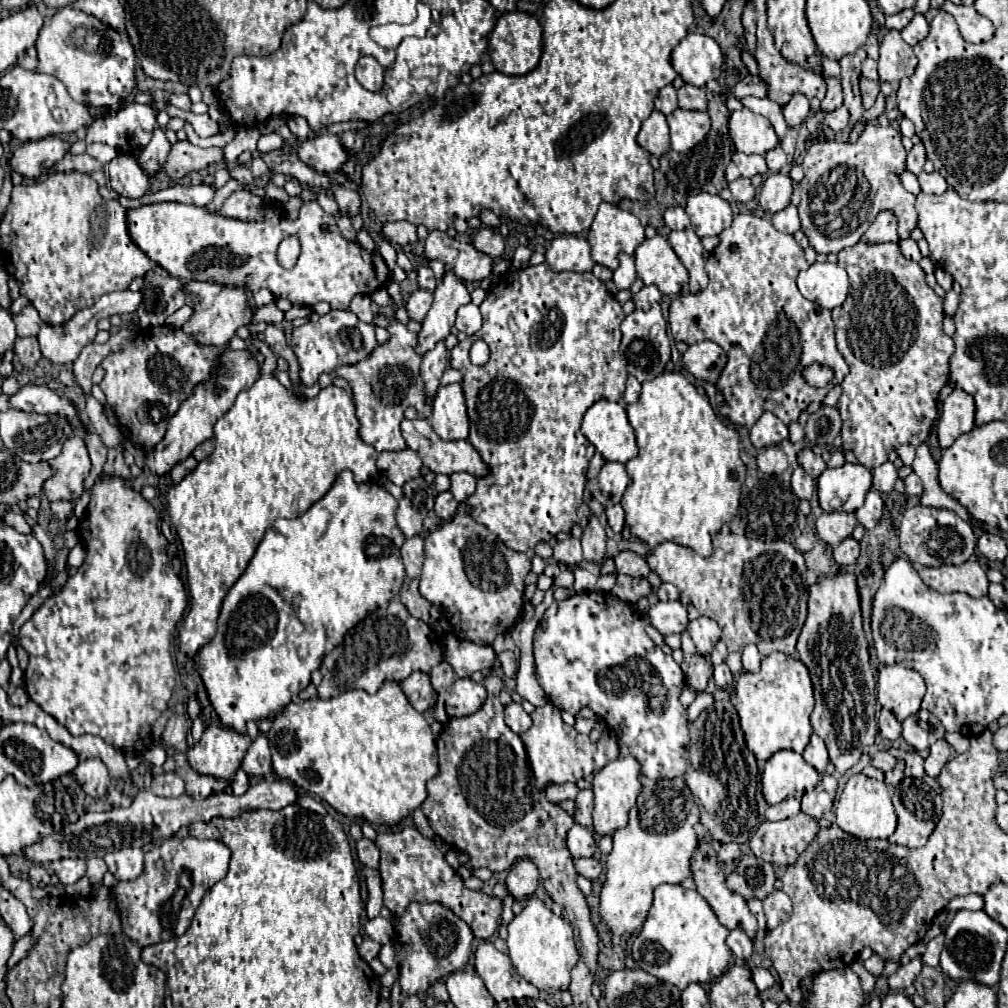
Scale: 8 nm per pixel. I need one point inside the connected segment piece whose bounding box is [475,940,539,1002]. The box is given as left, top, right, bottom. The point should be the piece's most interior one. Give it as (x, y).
(495, 968)

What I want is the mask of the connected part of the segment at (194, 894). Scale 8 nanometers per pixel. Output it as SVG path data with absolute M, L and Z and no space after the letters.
M177 836L163 840L159 846L155 846L153 850L149 850L145 854L145 868L139 878L129 880L129 882L119 882L113 888L117 906L121 912L123 932L131 940L135 940L139 944L139 948L183 936L183 932L187 932L187 928L191 926L191 920L193 920L195 910L199 908L203 896L213 888L215 882L219 882L227 874L229 858L231 858L229 848L219 840L197 840L191 836L187 836L183 840L179 840Z

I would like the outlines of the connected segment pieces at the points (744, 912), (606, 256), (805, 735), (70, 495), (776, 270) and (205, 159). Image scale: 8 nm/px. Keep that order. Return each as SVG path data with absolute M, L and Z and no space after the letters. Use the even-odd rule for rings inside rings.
M701 840L699 842L699 846L697 846L697 850L695 850L695 854L693 854L693 862L691 862L691 872L693 872L693 878L695 878L695 882L697 882L697 892L707 900L707 904L713 908L713 912L717 914L717 918L719 918L719 922L725 926L725 928L743 928L743 932L747 932L747 936L751 936L751 940L755 940L755 936L757 936L757 920L755 920L755 916L749 912L749 908L747 908L747 902L741 898L741 896L737 896L737 894L733 894L731 890L727 890L727 886L725 886L725 876L723 876L723 872L721 872L721 868L719 868L719 862L717 862L717 852L715 852L715 848L709 844L709 842L705 842L705 840Z
M603 202L591 224L587 240L591 244L593 260L609 270L615 270L619 266L619 252L633 256L635 248L645 240L645 232L637 216L615 204Z
M781 652L765 656L757 674L743 672L737 676L733 704L741 718L747 748L755 754L757 762L767 762L775 752L785 748L801 754L809 744L809 714L813 710L815 698L809 672L801 660L789 658Z
M71 436L63 452L49 462L55 468L55 476L45 482L45 494L55 500L77 500L83 494L83 480L91 470L87 446L81 436Z
M737 214L733 218L733 224L719 234L719 246L707 258L705 268L709 268L709 286L697 294L677 296L669 306L669 326L677 342L681 340L685 344L691 344L693 338L697 342L711 340L727 352L727 366L723 368L723 374L717 382L717 412L729 424L751 428L763 412L773 412L779 420L783 420L783 424L789 426L799 418L799 414L811 402L819 402L831 390L831 386L841 384L845 374L849 372L847 362L843 360L841 352L835 346L835 324L831 318L831 310L825 310L819 304L809 302L797 290L797 284L795 284L797 276L803 269L809 268L807 260L805 258L801 260L801 254L803 254L803 248L795 242L795 238L791 234L779 232L771 224L771 220L765 220L753 214ZM759 348L763 348L761 362L763 364L771 362L769 364L771 368L767 370L773 376L751 380L751 364ZM813 362L831 366L835 370L833 382L829 382L829 386L825 386L823 390L807 386L807 382L801 376L803 368L807 368Z
M189 140L177 142L171 148L171 154L163 166L163 172L171 178L181 178L189 172L203 170L207 166L221 166L223 150L221 148L197 148Z

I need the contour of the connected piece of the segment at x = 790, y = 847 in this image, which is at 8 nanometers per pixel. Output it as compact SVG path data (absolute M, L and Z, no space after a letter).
M805 812L781 822L763 822L751 836L753 854L773 866L789 866L819 834L819 822Z

